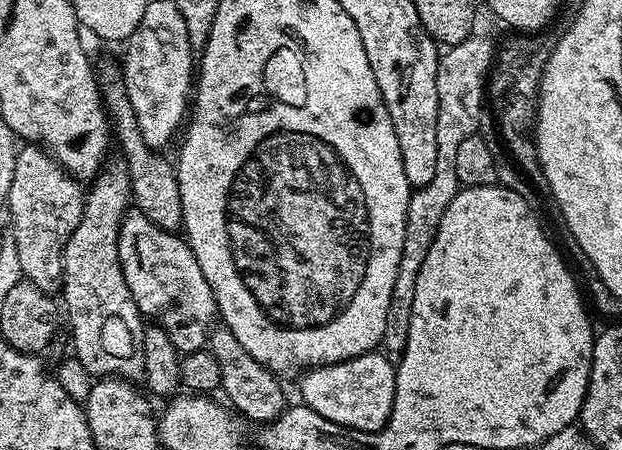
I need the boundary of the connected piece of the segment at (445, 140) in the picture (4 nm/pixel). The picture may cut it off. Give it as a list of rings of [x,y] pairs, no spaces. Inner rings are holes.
[[[470,37],[461,44],[446,47],[437,62],[437,85],[439,86],[439,114],[435,118],[437,139],[437,162],[435,178],[427,186],[412,189],[407,202],[407,226],[403,230],[403,254],[399,258],[399,274],[395,274],[395,290],[391,290],[391,306],[387,306],[387,330],[383,330],[381,344],[389,354],[399,354],[407,346],[407,330],[411,330],[411,302],[415,298],[415,278],[419,278],[419,266],[431,250],[431,242],[437,233],[451,198],[459,190],[455,174],[455,157],[460,144],[478,135],[479,118],[483,111],[481,99],[487,96],[489,69],[493,63],[493,44],[487,40]]]

